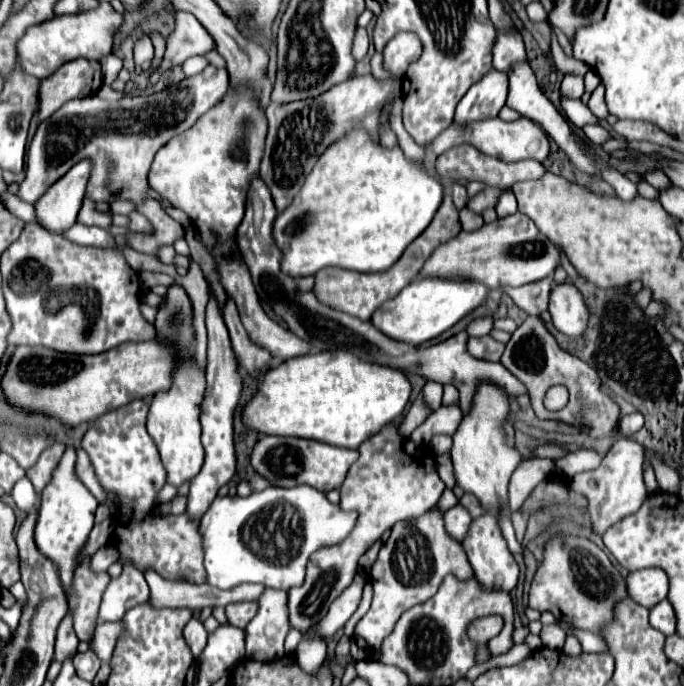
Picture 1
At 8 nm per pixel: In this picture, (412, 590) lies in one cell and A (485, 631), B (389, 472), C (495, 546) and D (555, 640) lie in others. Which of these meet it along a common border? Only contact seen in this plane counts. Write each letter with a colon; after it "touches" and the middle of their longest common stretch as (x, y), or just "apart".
A: apart
B: touches (412, 517)
C: touches (467, 558)
D: apart

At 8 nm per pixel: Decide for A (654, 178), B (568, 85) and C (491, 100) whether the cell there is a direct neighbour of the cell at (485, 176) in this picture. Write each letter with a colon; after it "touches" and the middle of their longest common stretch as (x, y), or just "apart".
A: apart
B: apart
C: apart

